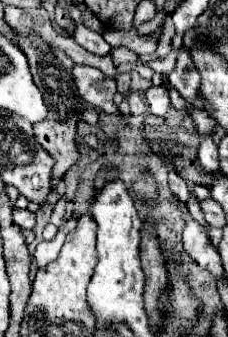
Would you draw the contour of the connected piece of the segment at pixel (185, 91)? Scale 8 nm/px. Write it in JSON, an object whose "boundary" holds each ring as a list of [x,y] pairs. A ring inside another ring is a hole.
{"boundary":[[[187,49],[179,51],[177,65],[169,75],[171,87],[179,91],[179,95],[195,109],[203,109],[203,101],[199,97],[199,71],[195,69],[191,55]]]}

